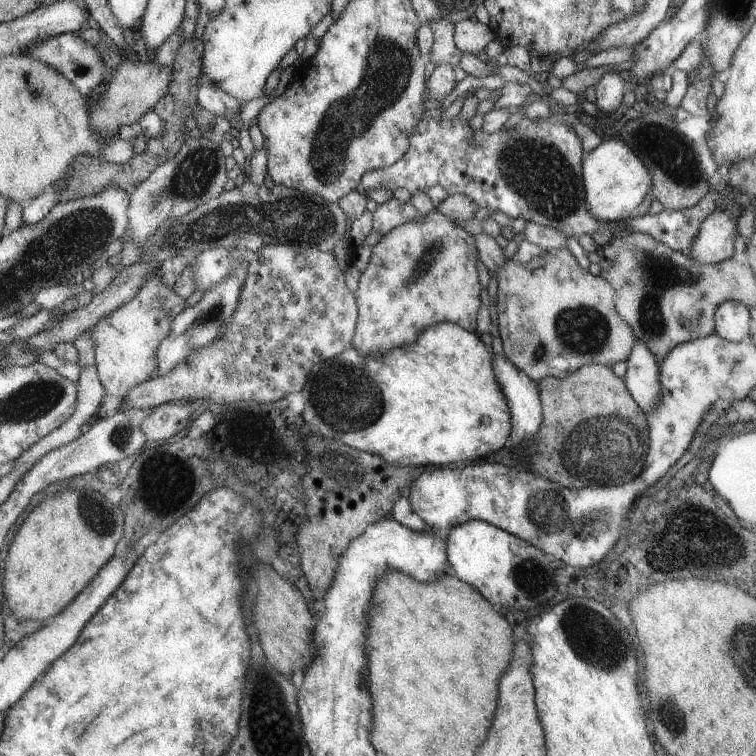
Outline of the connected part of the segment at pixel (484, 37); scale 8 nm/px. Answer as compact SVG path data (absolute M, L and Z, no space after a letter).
M460 20L454 24L454 45L461 53L477 56L479 52L496 36L489 30L488 25L469 20Z

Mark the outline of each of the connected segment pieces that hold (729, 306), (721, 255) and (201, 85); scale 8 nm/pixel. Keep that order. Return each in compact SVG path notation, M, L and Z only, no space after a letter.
M724 300L714 314L717 336L729 342L745 340L749 335L749 309L740 302Z
M715 208L701 223L701 228L693 238L687 255L691 256L696 264L717 264L721 260L727 260L734 253L733 240L737 234L737 217L733 216L729 210Z
M205 76L199 79L196 101L203 111L211 112L215 117L227 118L228 121L239 112L239 101L221 92Z

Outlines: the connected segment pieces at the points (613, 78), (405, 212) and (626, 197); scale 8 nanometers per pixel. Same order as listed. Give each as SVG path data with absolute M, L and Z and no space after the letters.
M605 72L594 85L594 104L601 110L602 114L609 115L621 110L622 96L624 95L625 81L621 80L618 72Z
M394 196L386 202L378 204L372 212L371 228L380 237L387 234L395 226L409 222L409 220L419 220L419 212L407 202L399 202Z
M618 137L603 139L595 146L589 156L584 160L585 200L588 201L588 210L601 222L624 222L629 215L636 210L637 206L652 188L652 174L640 157L623 140Z

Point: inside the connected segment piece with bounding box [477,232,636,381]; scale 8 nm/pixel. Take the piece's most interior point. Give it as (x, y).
(552, 320)

